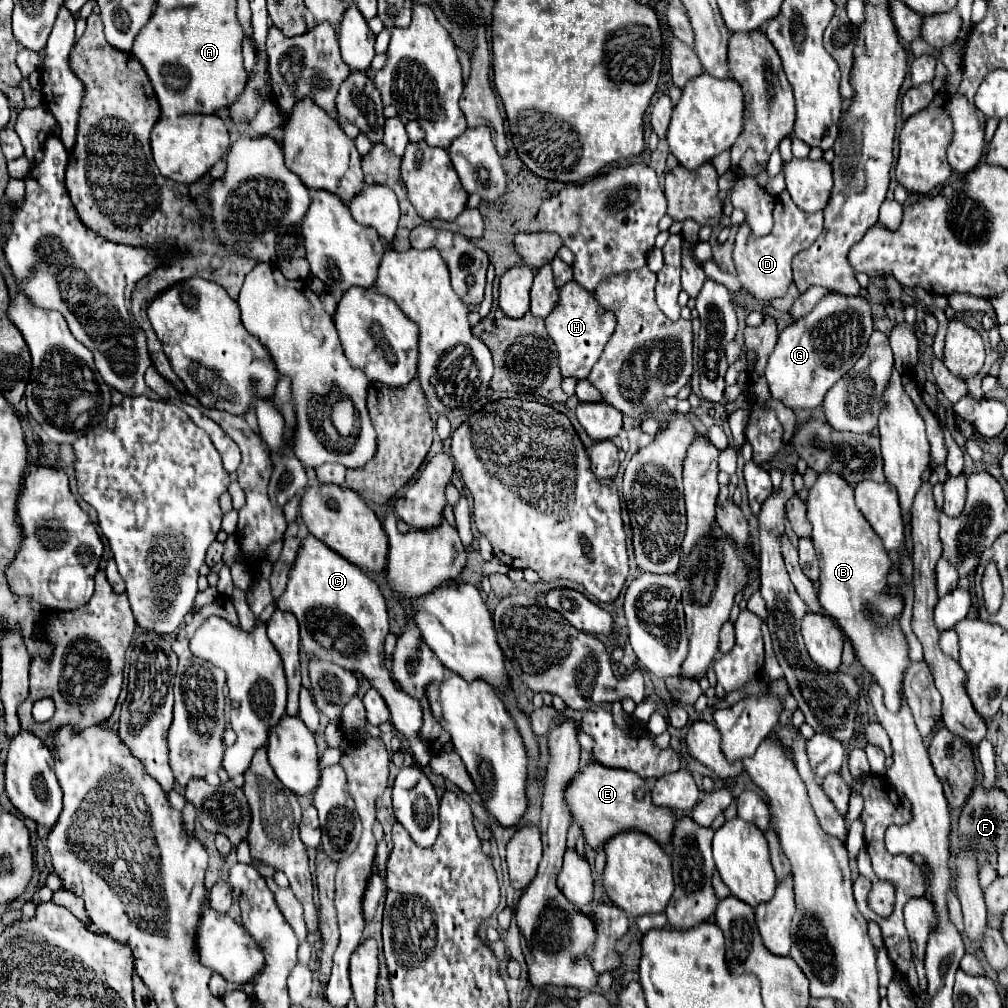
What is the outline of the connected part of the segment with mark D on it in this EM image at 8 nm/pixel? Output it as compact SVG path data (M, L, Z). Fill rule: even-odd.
M788 192L780 194L782 198L776 200L776 224L772 228L770 236L764 236L762 240L754 240L750 236L748 224L740 224L738 234L732 246L732 260L736 269L736 274L742 282L743 288L752 290L756 298L774 298L774 296L784 296L788 292L788 286L792 284L792 258L800 252L812 246L812 242L818 238L824 226L822 212L802 212L790 198Z

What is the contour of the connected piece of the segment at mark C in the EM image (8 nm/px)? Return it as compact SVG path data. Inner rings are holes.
M308 534L306 538L302 538L302 546L298 550L298 558L294 560L294 564L290 568L288 586L286 586L284 594L280 598L276 598L274 602L276 602L276 608L292 612L298 618L300 632L302 632L300 634L302 646L306 648L306 652L310 656L314 654L314 656L318 656L322 660L330 660L330 662L346 668L346 670L352 670L352 672L358 670L372 684L372 688L376 688L380 692L380 696L386 700L386 704L390 708L390 716L392 716L394 728L408 742L408 752L414 758L414 766L418 766L420 770L428 768L430 752L426 750L426 746L418 738L418 730L422 728L422 706L420 706L420 700L404 694L402 690L396 690L392 674L390 674L390 670L386 670L386 664L384 664L384 638L388 634L388 614L386 614L386 602L384 602L376 582L370 580L368 574L364 574L358 566L350 564L348 560L338 556L334 550L326 548L326 544L322 544L318 538Z

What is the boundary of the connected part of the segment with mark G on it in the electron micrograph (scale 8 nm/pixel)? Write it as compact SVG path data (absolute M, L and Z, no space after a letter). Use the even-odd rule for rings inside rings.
M832 290L816 304L814 312L794 320L780 332L778 344L766 364L766 380L772 398L792 410L818 408L826 392L864 354L872 332L870 302L862 296L848 296Z

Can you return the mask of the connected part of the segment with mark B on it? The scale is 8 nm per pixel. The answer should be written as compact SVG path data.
M822 472L808 494L808 520L812 524L814 550L820 562L818 600L850 640L856 660L884 692L884 706L898 712L904 700L904 676L910 668L908 638L894 622L904 612L902 596L890 594L888 572L892 560L874 534L868 520L854 504L854 490L832 472Z

